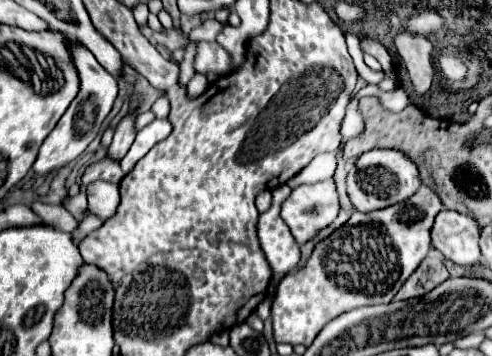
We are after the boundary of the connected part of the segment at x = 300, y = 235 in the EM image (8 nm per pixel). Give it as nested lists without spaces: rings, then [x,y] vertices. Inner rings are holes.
[[[333,178],[297,186],[281,208],[281,218],[299,244],[313,240],[319,230],[327,228],[337,218],[337,214],[339,196]]]

